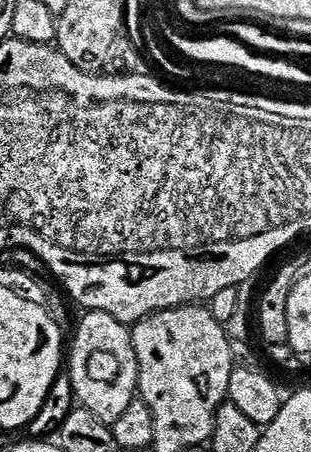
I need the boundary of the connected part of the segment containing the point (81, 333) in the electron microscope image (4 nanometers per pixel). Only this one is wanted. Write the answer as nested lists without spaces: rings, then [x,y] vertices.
[[[89,311],[81,314],[80,324],[76,327],[76,336],[70,339],[70,363],[72,359],[72,387],[76,390],[76,395],[80,398],[79,406],[83,410],[89,411],[98,422],[111,425],[118,421],[118,417],[122,417],[122,413],[126,413],[126,409],[130,409],[132,403],[137,402],[138,388],[140,385],[140,374],[138,373],[138,357],[134,353],[134,345],[132,344],[132,332],[125,324],[120,323],[114,317],[110,317],[110,313],[102,313],[101,311]]]

